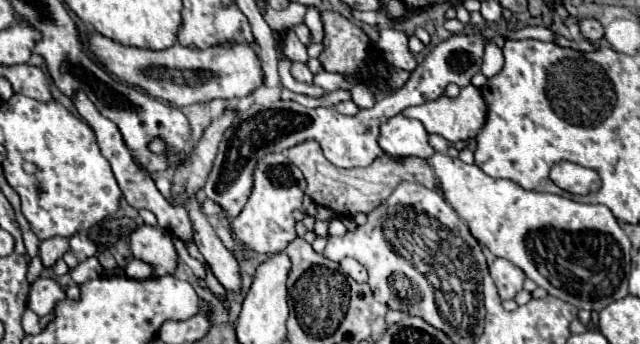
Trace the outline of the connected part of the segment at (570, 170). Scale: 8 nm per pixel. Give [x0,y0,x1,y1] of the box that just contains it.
[550,162,600,194]

